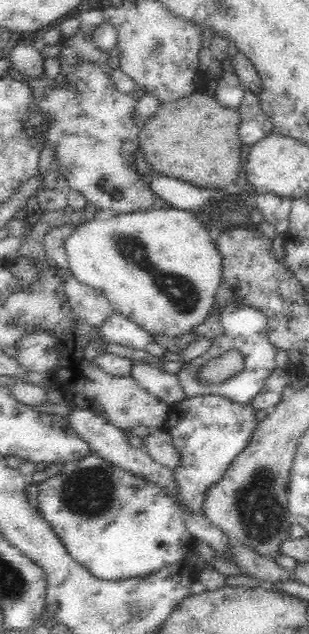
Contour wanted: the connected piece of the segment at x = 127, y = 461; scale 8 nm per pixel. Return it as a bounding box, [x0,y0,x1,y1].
[66,409,180,496]

